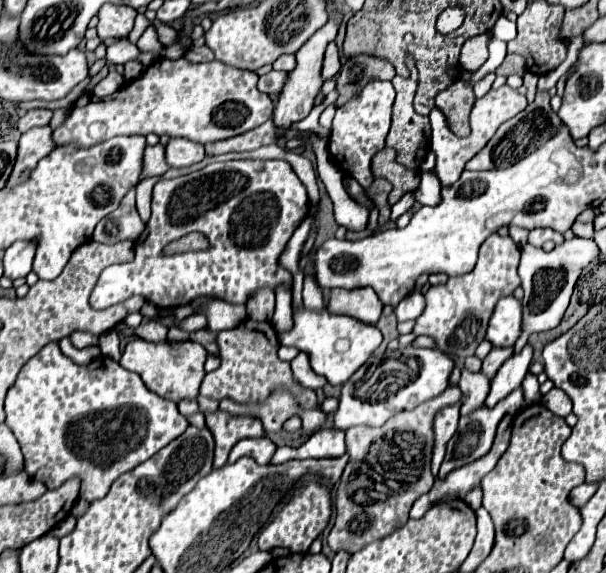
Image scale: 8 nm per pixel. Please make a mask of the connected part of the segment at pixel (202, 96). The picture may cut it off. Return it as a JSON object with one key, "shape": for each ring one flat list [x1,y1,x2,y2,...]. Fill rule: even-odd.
{"shape":[[184,57,178,61,170,59,158,59,154,65,150,65,136,81,128,83,126,87,118,89,112,97,98,99,90,93,84,93,70,109,68,119,52,133,56,145,68,145,78,143,80,147,92,147,96,143,102,143,114,135,170,135,170,137,186,137,196,143,208,143,208,141,222,141,234,135,242,135,262,123,266,123,272,117,274,103,266,93,260,93,256,89,258,75,252,71,242,71,236,67,228,67,220,61,210,63,188,63]]}

